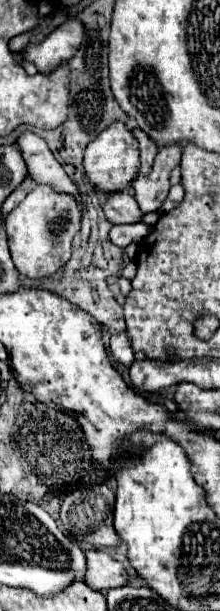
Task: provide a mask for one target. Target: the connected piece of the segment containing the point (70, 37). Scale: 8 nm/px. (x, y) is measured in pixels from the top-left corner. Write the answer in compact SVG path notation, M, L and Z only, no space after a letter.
M68 19L56 31L52 31L42 43L28 45L24 59L32 61L40 73L50 73L62 61L74 57L84 39L84 23L78 19Z

